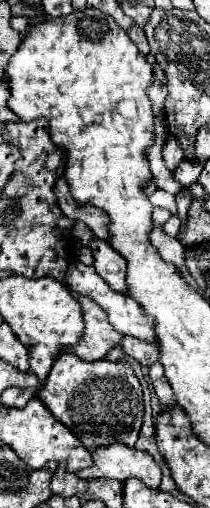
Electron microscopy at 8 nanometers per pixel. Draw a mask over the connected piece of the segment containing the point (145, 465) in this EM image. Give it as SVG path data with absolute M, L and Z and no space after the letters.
M109 444L97 448L91 456L93 466L77 472L79 478L109 478L121 482L139 478L153 490L161 486L161 468L147 452L125 444Z

